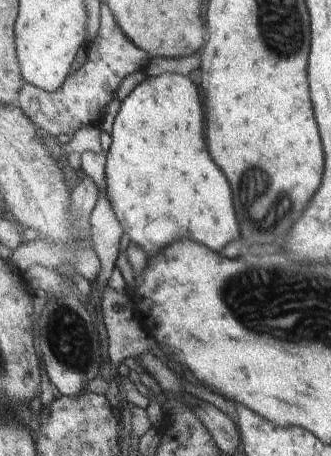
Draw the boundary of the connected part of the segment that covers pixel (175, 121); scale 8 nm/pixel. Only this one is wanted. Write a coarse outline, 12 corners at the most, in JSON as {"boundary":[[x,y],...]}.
{"boundary":[[196,84],[122,101],[107,194],[147,260],[154,224],[212,252],[242,238]]}

